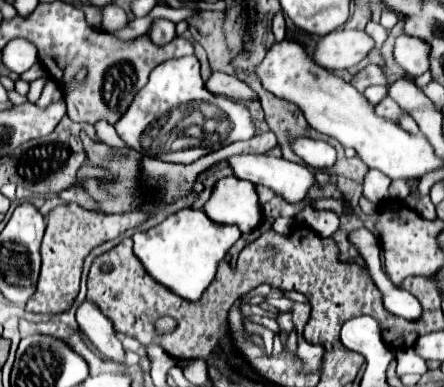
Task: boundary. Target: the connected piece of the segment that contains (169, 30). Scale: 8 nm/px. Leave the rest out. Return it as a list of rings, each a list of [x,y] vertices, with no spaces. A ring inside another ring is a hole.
[[[154,20],[152,28],[150,28],[150,40],[156,46],[164,46],[166,42],[170,42],[176,36],[176,24],[170,20]]]

